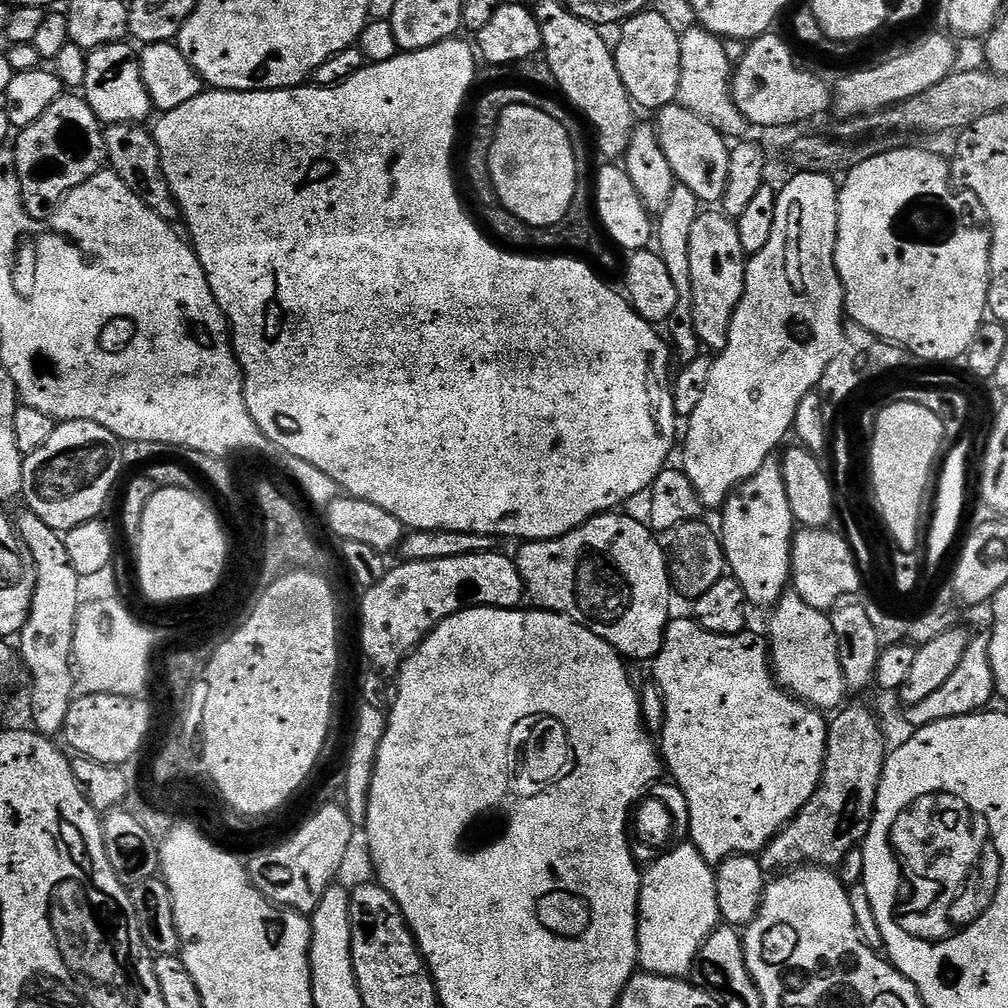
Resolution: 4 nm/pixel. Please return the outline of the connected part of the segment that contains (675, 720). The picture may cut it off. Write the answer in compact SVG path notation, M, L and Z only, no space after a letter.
M673 619L669 623L664 635L664 645L654 657L651 665L655 683L664 696L665 702L665 726L662 733L662 760L672 771L671 779L676 787L682 790L682 794L688 803L690 810L690 830L688 836L690 843L697 848L706 858L706 862L713 866L719 866L730 856L756 856L764 851L768 844L786 827L794 817L810 802L812 795L816 793L816 787L820 785L820 775L824 769L824 752L828 749L828 730L830 727L827 719L823 720L817 709L807 705L802 700L784 691L776 682L770 663L770 644L767 639L755 636L752 630L745 630L738 636L719 636L713 632L707 632L695 619Z

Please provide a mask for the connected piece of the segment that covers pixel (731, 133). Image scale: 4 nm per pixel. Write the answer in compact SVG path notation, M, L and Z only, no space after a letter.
M699 25L693 26L681 35L680 58L680 82L677 101L683 108L691 110L708 120L709 124L728 140L740 140L750 125L744 115L740 113L737 104L733 102L731 73L732 61L726 50L727 45L723 39Z

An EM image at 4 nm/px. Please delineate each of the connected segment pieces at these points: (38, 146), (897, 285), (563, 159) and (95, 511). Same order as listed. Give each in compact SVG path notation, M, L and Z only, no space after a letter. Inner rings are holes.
M62 94L47 108L38 122L19 131L14 154L13 169L19 178L20 193L29 219L41 224L51 220L60 205L78 186L84 185L94 174L107 167L108 147L105 144L105 127L90 109L88 101L78 94Z
M892 148L889 152L869 155L866 160L850 167L838 188L838 234L836 235L836 269L844 287L844 306L849 321L861 324L873 337L887 341L916 356L917 361L929 360L932 364L944 364L947 360L967 357L970 346L986 323L988 291L992 285L992 230L986 210L980 203L963 204L961 193L950 179L950 164L936 152L924 148Z
M514 105L510 106L500 118L500 124L496 128L496 137L493 140L492 149L489 152L489 172L492 175L493 185L496 187L497 196L505 212L514 214L522 222L526 222L531 228L549 228L564 220L564 215L573 211L572 199L576 196L576 152L572 149L573 137L566 134L566 130L550 114L536 109L534 106Z
M66 420L57 423L54 435L48 439L46 446L24 457L22 500L28 503L25 504L27 511L38 514L38 518L42 518L46 526L61 534L70 531L74 526L97 519L124 468L124 452L120 448L123 448L122 441L110 430L106 430L106 426L98 426L98 422Z

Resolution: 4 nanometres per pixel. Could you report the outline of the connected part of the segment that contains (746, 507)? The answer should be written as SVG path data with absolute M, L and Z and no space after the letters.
M776 458L767 460L758 474L751 476L749 480L740 485L735 495L729 499L726 507L723 509L722 515L724 515L724 532L722 531L724 558L727 567L730 569L731 575L742 586L742 590L748 598L748 603L753 609L774 607L775 604L783 598L784 591L789 591L790 588L790 581L792 579L792 537L794 535L794 529L797 527L796 519L792 517L792 511L790 510L790 498L786 498L786 482L780 473L780 460Z

